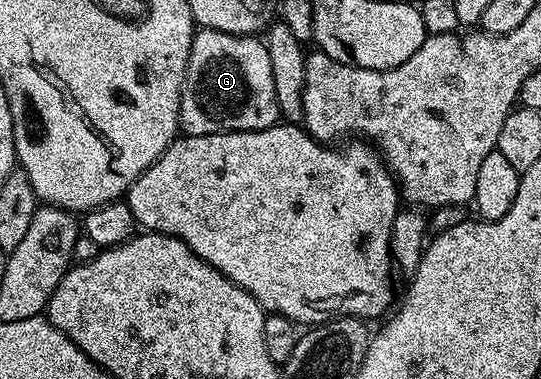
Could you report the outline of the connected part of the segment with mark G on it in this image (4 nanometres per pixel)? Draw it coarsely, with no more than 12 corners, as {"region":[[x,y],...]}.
{"region":[[199,29],[183,135],[279,121],[261,37]]}

